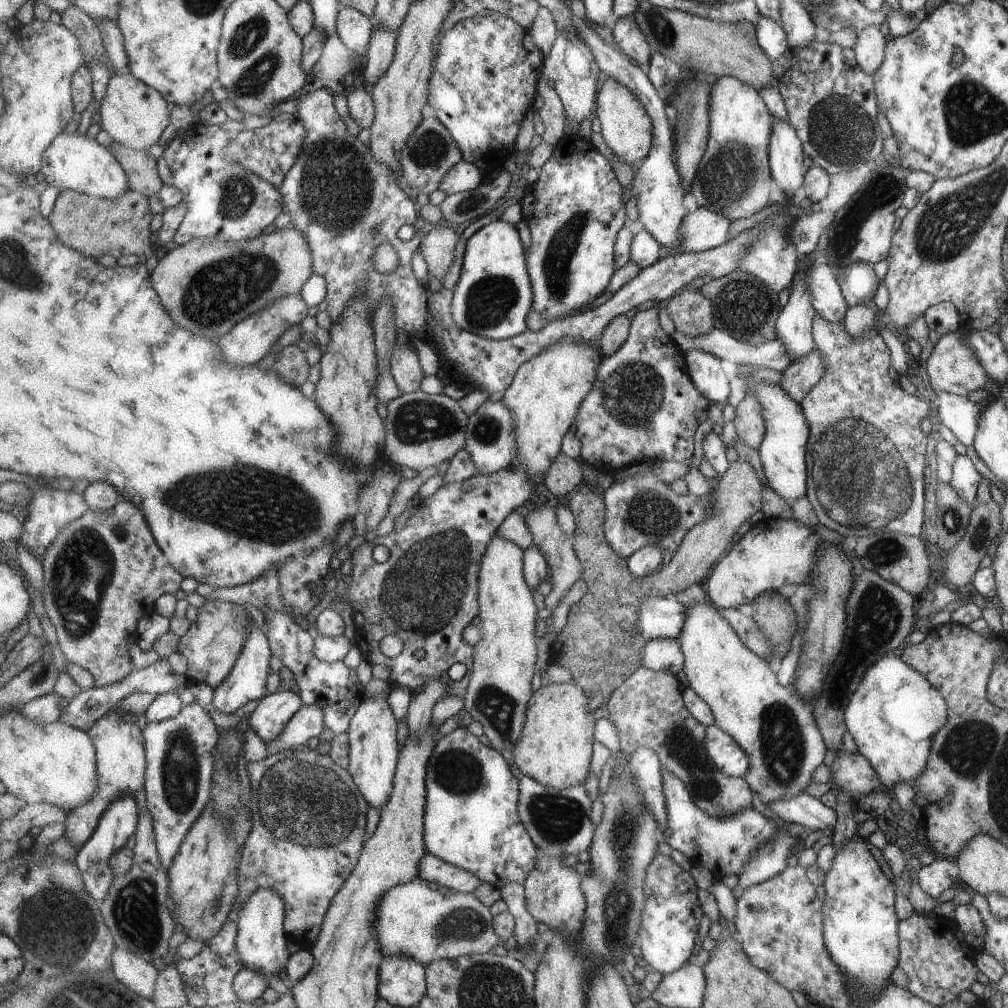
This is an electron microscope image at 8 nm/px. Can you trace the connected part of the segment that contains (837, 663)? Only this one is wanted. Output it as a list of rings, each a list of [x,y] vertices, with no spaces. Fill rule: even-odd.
[[[816,524],[811,530],[815,531],[827,545],[842,549],[852,566],[852,585],[847,604],[845,604],[847,616],[844,620],[844,632],[847,632],[847,640],[845,640],[845,633],[843,633],[839,652],[829,665],[820,693],[814,696],[811,702],[812,715],[815,717],[817,728],[820,729],[820,735],[825,744],[828,745],[829,750],[835,754],[842,748],[841,736],[846,730],[844,708],[848,703],[850,694],[853,694],[855,688],[858,687],[863,672],[867,668],[879,660],[885,652],[893,650],[895,653],[904,645],[907,636],[915,626],[915,608],[918,600],[897,584],[883,580],[877,573],[865,570],[855,554],[854,538],[844,538],[821,524]]]

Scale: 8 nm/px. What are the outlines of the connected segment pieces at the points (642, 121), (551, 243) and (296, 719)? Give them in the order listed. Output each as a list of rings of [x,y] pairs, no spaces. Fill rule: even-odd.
[[[609,77],[598,91],[595,114],[602,124],[602,136],[608,146],[629,165],[649,156],[654,141],[652,117],[638,96],[616,78]]]
[[[577,134],[565,135],[560,143],[554,145],[553,156],[542,166],[533,192],[529,192],[524,200],[524,208],[529,210],[526,220],[532,237],[527,264],[534,290],[533,309],[541,311],[547,322],[561,318],[571,310],[583,310],[606,292],[616,274],[618,232],[629,222],[623,196],[625,190],[617,180],[617,172],[609,158],[601,154],[591,141]]]
[[[303,702],[286,725],[287,728],[274,741],[267,742],[269,754],[306,745],[313,736],[319,738],[319,734],[326,728],[325,711],[321,705]]]

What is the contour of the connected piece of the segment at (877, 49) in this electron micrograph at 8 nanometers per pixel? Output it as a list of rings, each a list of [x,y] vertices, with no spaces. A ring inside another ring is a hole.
[[[869,25],[856,34],[853,52],[865,74],[873,75],[883,60],[885,37],[878,26]]]

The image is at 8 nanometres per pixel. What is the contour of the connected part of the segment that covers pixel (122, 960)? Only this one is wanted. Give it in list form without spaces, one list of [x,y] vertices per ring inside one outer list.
[[[117,948],[113,953],[113,962],[113,974],[119,981],[144,999],[154,1000],[161,970],[156,963],[146,961],[128,950]]]

